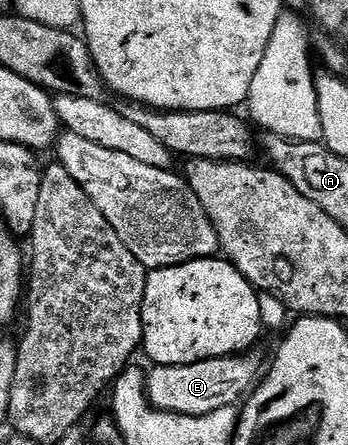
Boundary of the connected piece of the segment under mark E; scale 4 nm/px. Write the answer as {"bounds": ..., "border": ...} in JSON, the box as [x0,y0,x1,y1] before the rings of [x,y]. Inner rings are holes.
{"bounds":[145,356,259,416],"border":[[[253,356],[208,358],[182,366],[153,366],[145,380],[145,393],[149,396],[149,403],[156,410],[187,416],[203,416],[219,408],[237,406],[254,389],[259,378],[257,362],[249,357]]]}

